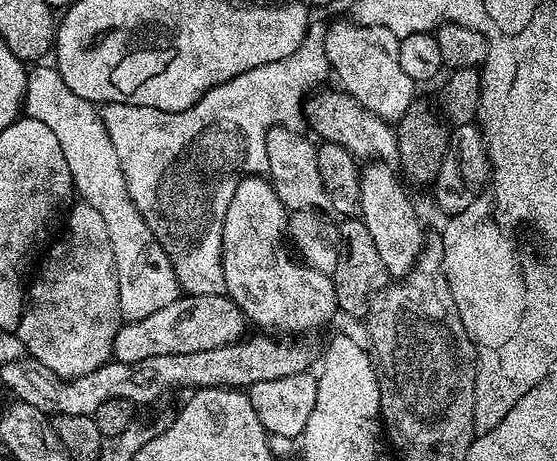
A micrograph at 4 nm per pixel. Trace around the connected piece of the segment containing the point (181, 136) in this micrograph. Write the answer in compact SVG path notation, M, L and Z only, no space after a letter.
M321 27L310 29L309 35L304 40L303 45L293 54L289 54L289 58L281 58L281 62L269 62L265 66L257 66L253 70L249 70L245 74L237 74L237 78L233 78L229 82L225 82L221 86L217 86L213 90L209 90L192 108L186 108L184 112L163 112L159 108L150 108L149 106L129 106L128 104L105 104L102 105L101 115L105 122L105 130L109 130L109 138L113 138L113 150L117 150L117 162L121 166L121 170L125 174L125 182L129 190L129 196L133 198L133 202L137 206L137 210L157 239L161 242L161 246L165 250L165 254L171 260L175 273L177 274L177 282L180 289L189 296L217 296L225 289L225 278L223 277L223 214L225 211L225 192L218 186L222 180L227 180L230 176L257 176L266 173L267 170L267 132L270 128L280 126L298 125L298 120L305 112L305 100L303 104L303 95L307 91L318 89L327 80L327 76L332 75L331 63L327 61L327 46L325 43L325 32Z

